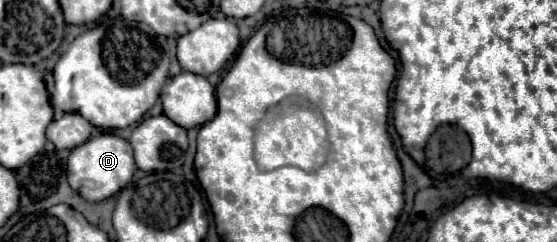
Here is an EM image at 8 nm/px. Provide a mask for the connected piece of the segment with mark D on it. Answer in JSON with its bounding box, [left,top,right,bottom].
[67,133,133,201]

